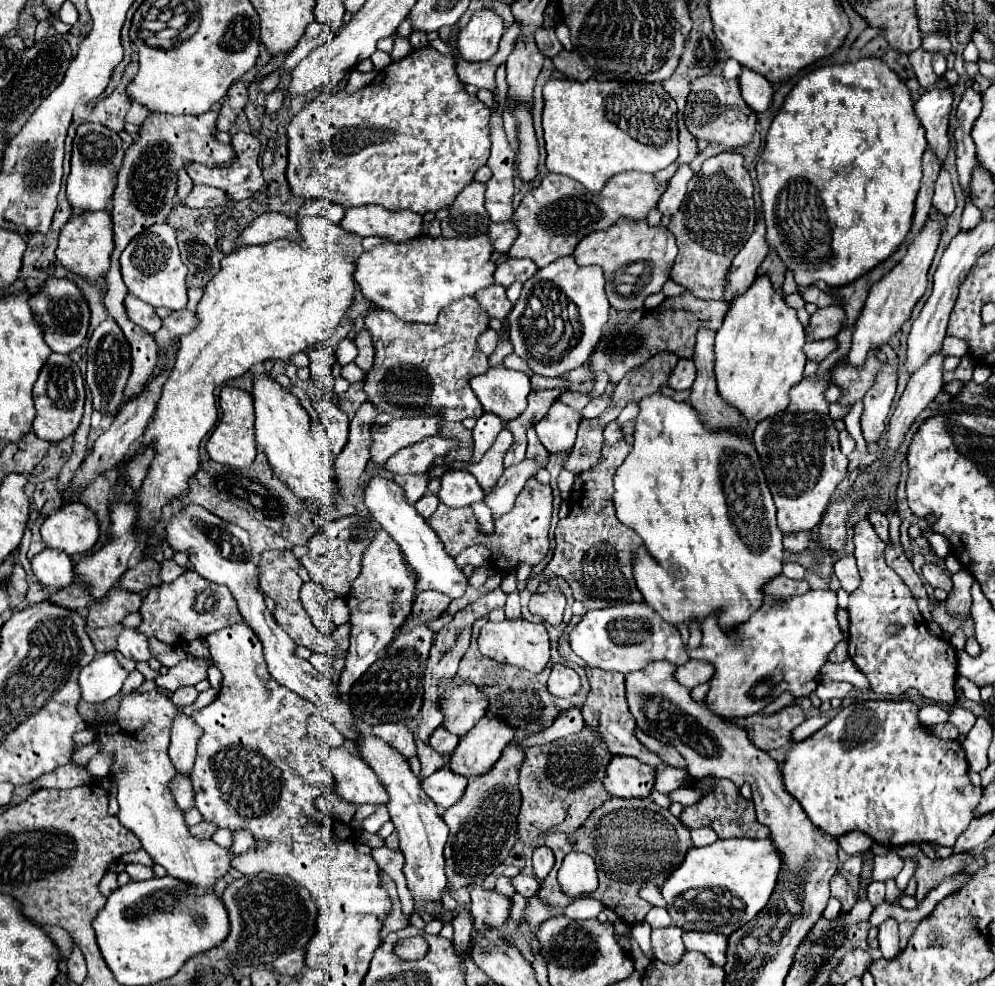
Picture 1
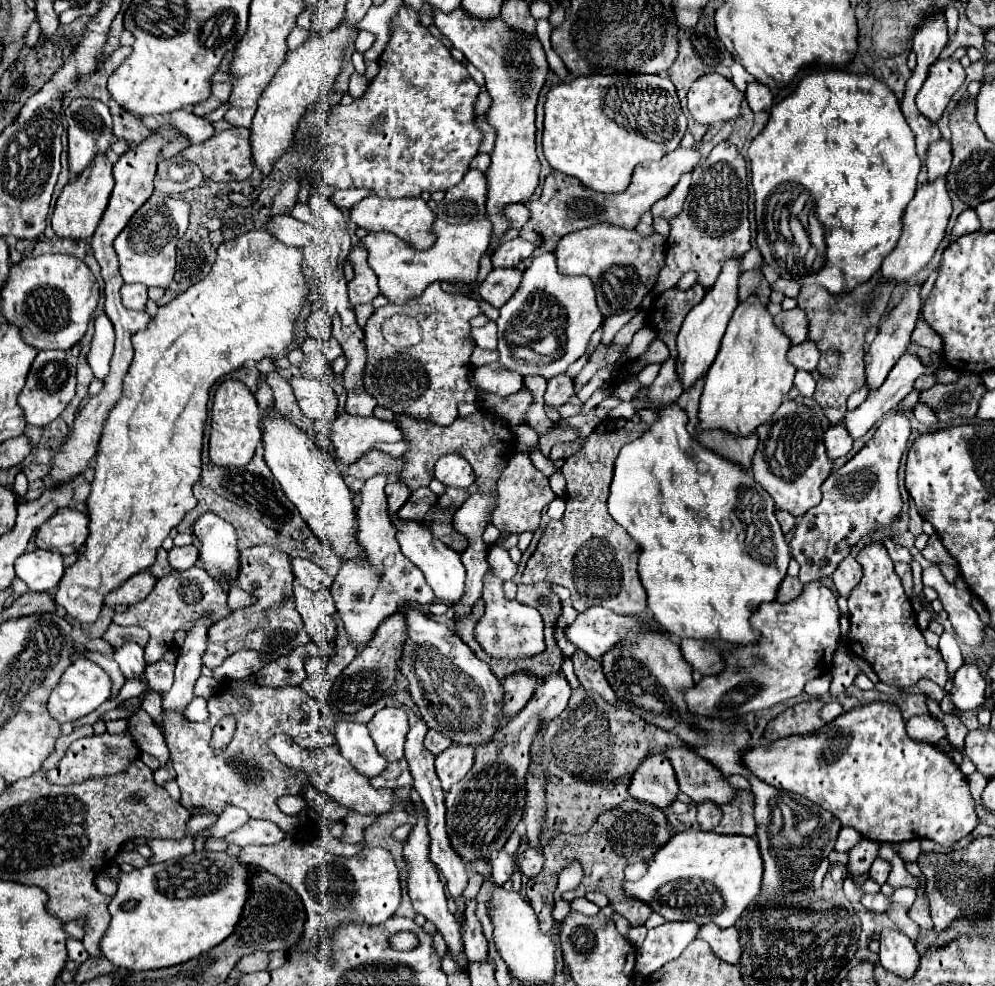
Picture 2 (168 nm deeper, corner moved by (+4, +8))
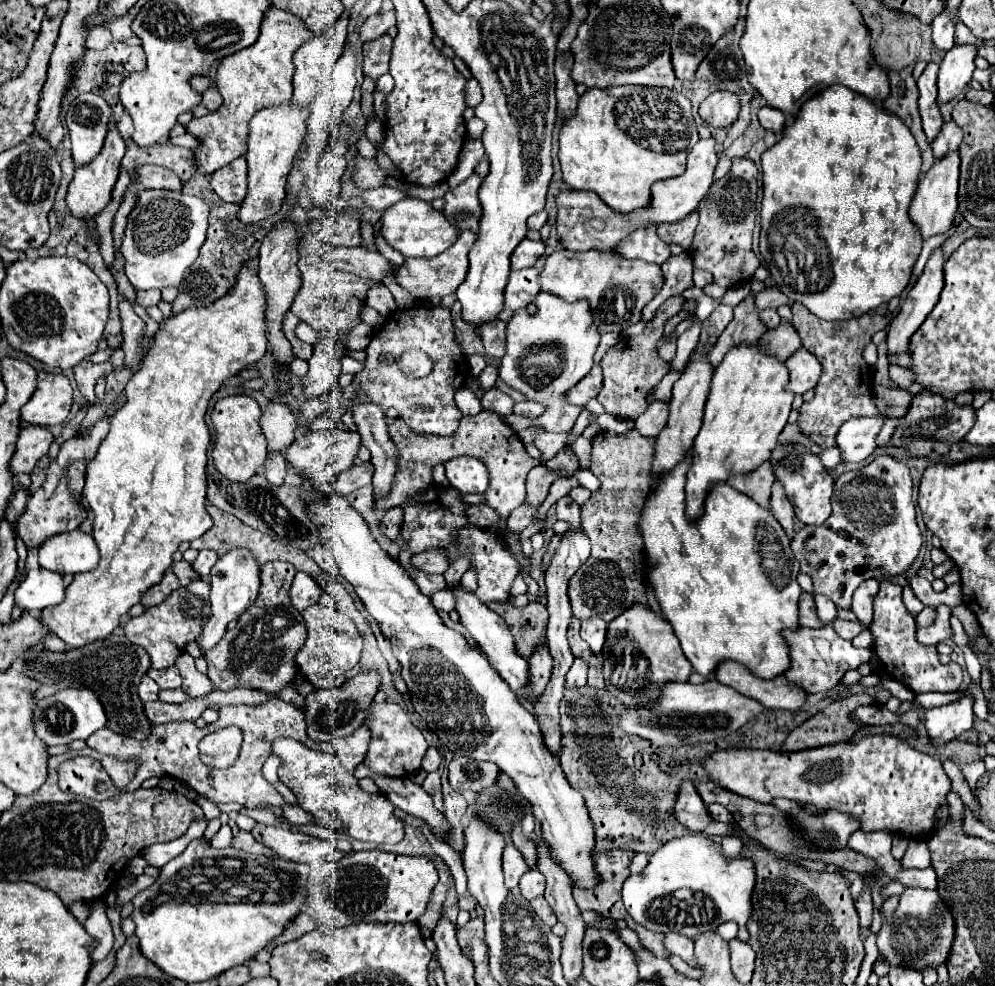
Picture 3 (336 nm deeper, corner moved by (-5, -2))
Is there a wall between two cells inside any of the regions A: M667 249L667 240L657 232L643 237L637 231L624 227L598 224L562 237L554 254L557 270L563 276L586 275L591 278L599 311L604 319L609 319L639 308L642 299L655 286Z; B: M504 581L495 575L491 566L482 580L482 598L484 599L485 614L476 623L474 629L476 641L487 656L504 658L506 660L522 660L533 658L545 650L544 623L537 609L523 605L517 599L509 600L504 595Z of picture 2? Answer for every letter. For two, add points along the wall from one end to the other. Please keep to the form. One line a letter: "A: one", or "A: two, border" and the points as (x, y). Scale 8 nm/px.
A: one
B: one

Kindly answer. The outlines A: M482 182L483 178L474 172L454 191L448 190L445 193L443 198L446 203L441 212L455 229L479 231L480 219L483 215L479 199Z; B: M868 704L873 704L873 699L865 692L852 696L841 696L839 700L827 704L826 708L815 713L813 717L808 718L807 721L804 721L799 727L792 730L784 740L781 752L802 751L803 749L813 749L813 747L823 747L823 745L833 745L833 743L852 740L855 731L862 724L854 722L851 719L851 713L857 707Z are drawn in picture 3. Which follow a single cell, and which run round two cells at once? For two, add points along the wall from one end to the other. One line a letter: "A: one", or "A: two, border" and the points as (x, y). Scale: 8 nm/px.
A: one
B: one

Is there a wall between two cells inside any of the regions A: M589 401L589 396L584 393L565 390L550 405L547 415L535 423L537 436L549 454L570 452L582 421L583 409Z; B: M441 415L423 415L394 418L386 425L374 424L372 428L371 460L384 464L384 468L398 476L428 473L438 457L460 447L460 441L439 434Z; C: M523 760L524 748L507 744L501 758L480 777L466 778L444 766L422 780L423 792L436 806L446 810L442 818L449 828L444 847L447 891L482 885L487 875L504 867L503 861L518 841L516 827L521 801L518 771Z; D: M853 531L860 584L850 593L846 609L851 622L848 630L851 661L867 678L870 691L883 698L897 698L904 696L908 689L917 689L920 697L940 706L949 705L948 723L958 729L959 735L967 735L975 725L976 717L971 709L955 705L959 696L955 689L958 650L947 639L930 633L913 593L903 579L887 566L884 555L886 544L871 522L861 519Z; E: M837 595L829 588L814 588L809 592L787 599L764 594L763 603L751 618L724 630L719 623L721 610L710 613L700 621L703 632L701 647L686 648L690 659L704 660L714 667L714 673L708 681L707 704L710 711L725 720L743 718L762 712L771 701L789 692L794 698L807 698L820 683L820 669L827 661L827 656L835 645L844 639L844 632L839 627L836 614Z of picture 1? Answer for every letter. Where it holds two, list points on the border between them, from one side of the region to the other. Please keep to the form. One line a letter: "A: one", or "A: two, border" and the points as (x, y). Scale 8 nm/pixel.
A: two, border (557, 399), (572, 409), (581, 412)
B: two, border (438, 434), (424, 436), (415, 443), (397, 450), (383, 463)
C: two, border (468, 778), (462, 795), (449, 808), (445, 809)
D: one
E: one

